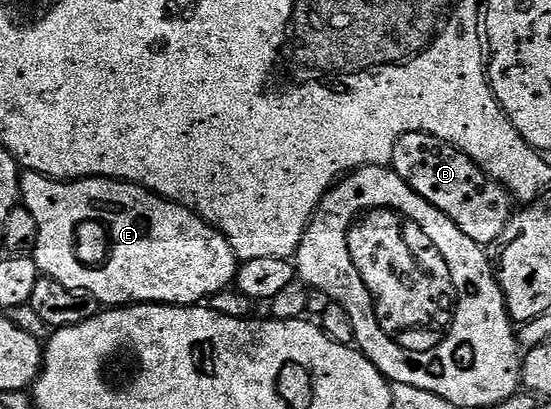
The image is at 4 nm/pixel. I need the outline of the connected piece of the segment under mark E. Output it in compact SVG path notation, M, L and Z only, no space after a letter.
M24 171L19 181L21 204L27 208L36 222L36 238L33 255L40 273L44 277L61 282L61 286L69 286L73 290L85 290L99 299L103 306L126 306L128 304L186 304L199 306L210 296L218 294L222 288L231 288L235 282L235 274L239 271L240 261L235 255L233 246L229 246L227 237L223 236L211 224L205 223L195 212L190 212L184 204L175 204L150 192L142 184L128 184L126 180L110 180L108 176L84 176L82 180L53 180L42 176L40 172Z

